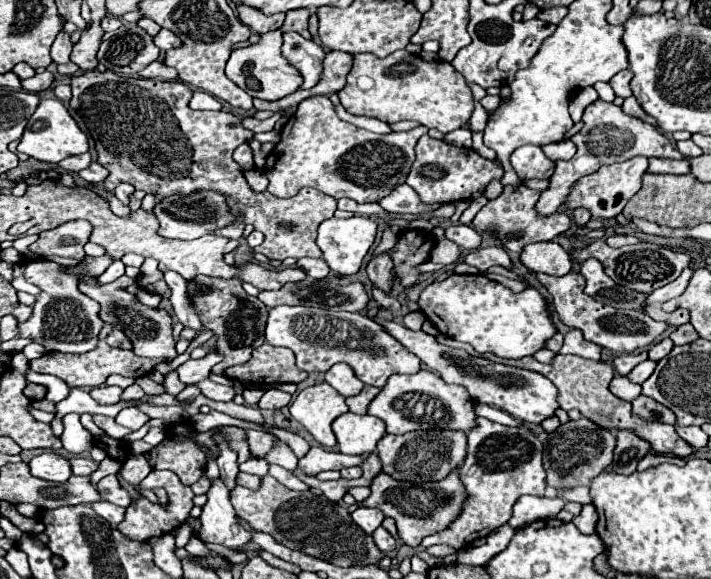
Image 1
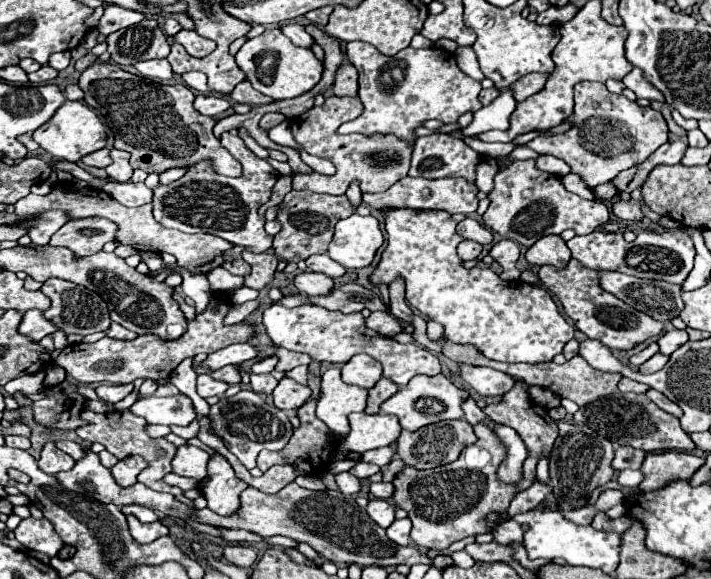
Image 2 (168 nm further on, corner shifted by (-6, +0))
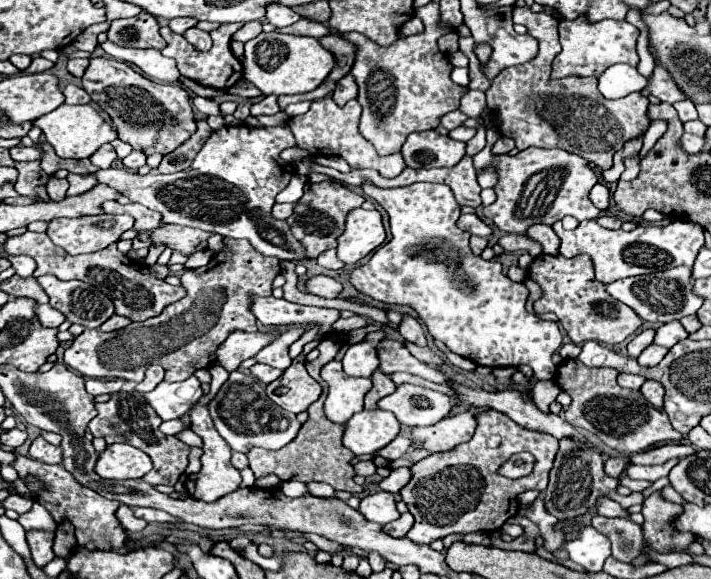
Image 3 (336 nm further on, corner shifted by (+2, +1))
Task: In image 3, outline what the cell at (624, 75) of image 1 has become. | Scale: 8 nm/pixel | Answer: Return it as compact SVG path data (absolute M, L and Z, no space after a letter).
M660 66L654 68L652 76L648 78L648 86L646 90L656 96L660 102L668 102L674 104L678 100L684 100L684 94L680 94L678 86L672 82L672 78L668 78L666 70L660 70Z

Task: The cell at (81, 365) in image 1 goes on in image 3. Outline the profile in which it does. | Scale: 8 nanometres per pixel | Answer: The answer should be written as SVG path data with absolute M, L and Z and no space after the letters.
M224 238L224 242L226 242L226 252L216 254L216 256L210 260L208 266L202 266L202 268L196 268L196 270L186 270L186 272L180 276L180 284L182 284L182 288L186 290L186 296L184 296L182 300L174 302L172 306L166 306L166 308L162 310L160 316L150 318L150 320L146 320L146 322L132 322L130 326L126 326L126 328L120 330L120 332L84 330L84 332L72 342L72 346L66 348L66 352L64 352L64 364L66 364L68 368L80 372L80 374L86 376L86 378L122 378L122 380L134 380L134 382L142 382L144 370L146 370L148 366L152 366L152 364L158 364L158 366L162 366L162 368L166 370L166 376L164 376L166 382L180 382L180 380L190 378L198 368L210 366L210 364L214 362L214 352L216 352L216 348L228 338L228 334L232 334L232 332L236 332L236 330L242 330L242 332L256 332L256 318L254 318L254 314L250 312L252 298L254 298L254 296L270 296L270 294L272 294L272 280L274 280L274 276L280 272L280 266L278 266L280 260L276 260L276 258L266 258L266 256L262 256L262 254L256 254L256 250L252 250L252 246L248 246L248 242L240 242L240 240L232 240L232 238L230 238L230 240Z

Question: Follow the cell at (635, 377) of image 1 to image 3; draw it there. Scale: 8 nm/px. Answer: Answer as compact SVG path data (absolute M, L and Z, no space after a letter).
M650 344L636 360L638 360L638 364L640 366L656 366L656 364L660 364L662 362L662 358L666 356L666 348L660 348L660 346L656 346L656 344Z

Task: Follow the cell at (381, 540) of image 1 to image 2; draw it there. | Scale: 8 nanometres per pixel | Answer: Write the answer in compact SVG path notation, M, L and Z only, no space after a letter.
M408 517L404 519L396 519L388 529L388 539L394 541L396 545L410 545L410 529L412 529L412 521Z

